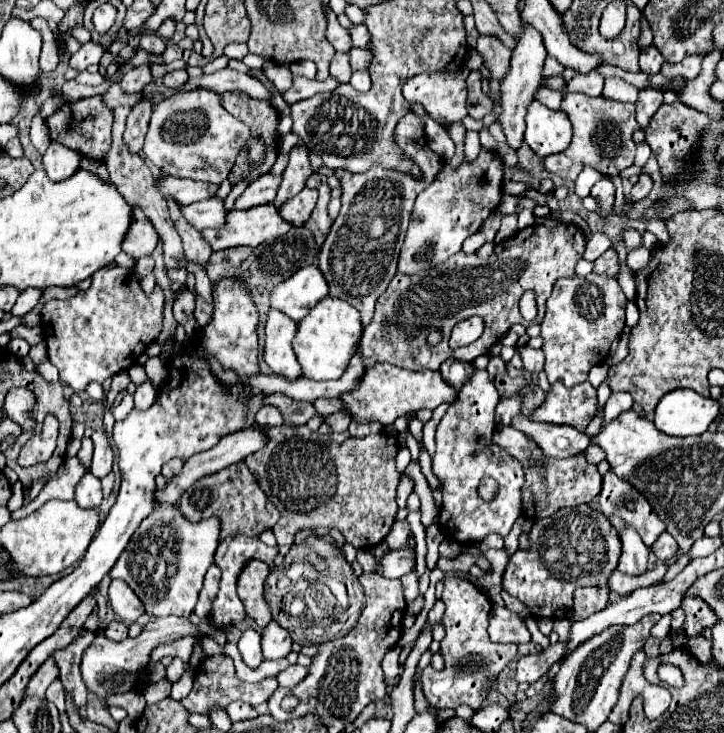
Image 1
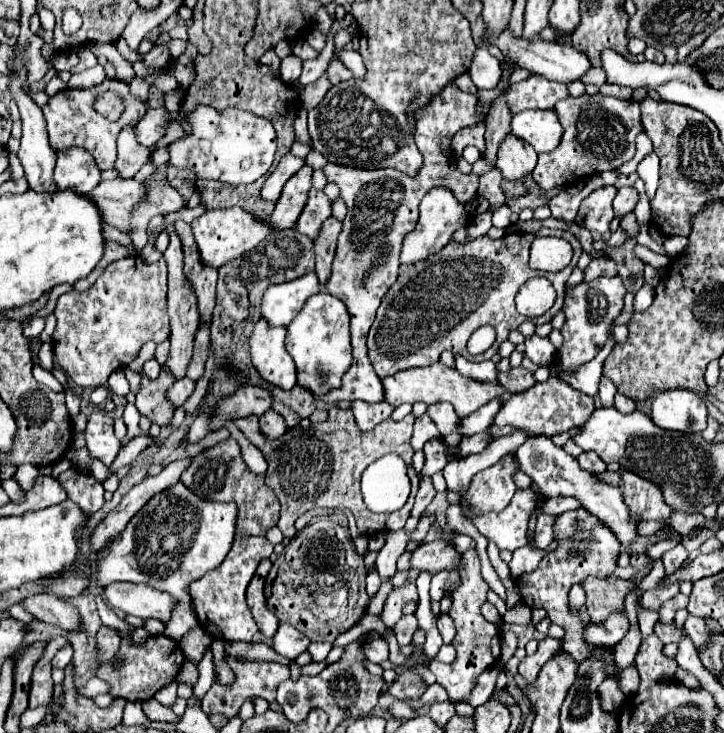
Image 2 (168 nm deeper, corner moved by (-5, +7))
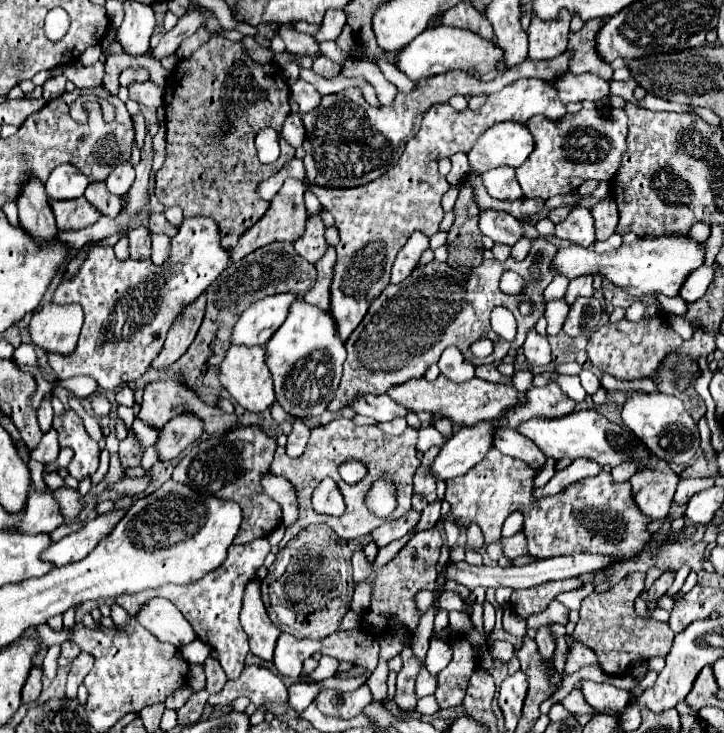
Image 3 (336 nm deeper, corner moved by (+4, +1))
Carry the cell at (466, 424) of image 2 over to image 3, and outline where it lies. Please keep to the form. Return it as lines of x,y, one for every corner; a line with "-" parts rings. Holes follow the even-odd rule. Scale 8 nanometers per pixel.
430,426
430,428
422,428
422,430
420,430
420,436
418,436
416,450
418,450
418,452
426,452
426,450
428,450
430,446
434,446
434,444
444,446
444,442
446,442
446,438
444,438
434,426

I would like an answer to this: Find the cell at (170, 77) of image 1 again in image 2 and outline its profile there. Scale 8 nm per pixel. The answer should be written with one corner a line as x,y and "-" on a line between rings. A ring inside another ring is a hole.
161,74
157,80
155,80
155,86
159,88
159,92
171,92
177,88
177,80
173,74

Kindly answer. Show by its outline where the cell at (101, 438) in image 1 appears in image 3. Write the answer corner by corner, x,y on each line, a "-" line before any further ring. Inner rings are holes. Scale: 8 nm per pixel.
64,412
64,414
56,414
54,416
54,430
58,432
58,444
64,448
64,446
68,446
68,448
72,448
74,450
74,458
72,458
72,462
70,462
70,466
68,466
68,472
70,472
70,476
72,478
76,478
78,482
82,480
82,478
86,478
86,476
92,476
94,472
96,472
96,468
98,468
98,456
100,456
100,446
98,446
98,442
94,442
92,438
90,438
90,434
84,430
84,424
82,424
82,420
78,418
78,414
74,414
74,412

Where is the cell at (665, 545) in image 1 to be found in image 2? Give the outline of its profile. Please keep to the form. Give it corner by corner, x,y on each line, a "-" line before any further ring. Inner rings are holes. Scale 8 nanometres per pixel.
677,544
677,546
671,548
669,552
665,552
663,558
661,558
663,564
665,564
665,574
673,574
675,570
679,570
679,568
685,564
687,556
689,556
689,552
685,550
683,544

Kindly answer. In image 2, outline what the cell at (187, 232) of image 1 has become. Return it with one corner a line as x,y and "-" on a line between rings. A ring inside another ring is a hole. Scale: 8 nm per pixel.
177,220
175,230
183,242
183,254
185,254
185,274
193,282
197,290
199,300
199,314
205,320
211,320
211,312
215,306
215,282
217,282
217,270
213,266
203,266
203,260
199,258
199,252
195,250
195,238
191,232
191,224

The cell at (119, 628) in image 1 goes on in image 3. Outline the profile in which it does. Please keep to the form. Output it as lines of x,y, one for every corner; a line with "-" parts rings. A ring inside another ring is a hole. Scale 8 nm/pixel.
82,652
70,666
70,672
68,672
68,680
66,680
66,696
68,698
76,698
76,690
78,686
82,684
84,676
92,670
94,666
94,658
86,652

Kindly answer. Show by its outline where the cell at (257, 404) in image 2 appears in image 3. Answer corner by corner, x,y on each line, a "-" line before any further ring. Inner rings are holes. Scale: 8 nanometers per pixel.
182,414
170,420
160,432
156,440
158,460
174,460
178,458
190,444
194,444
202,434
202,422
196,416

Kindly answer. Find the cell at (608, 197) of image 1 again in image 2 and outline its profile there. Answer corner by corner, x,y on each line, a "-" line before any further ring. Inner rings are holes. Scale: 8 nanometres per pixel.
603,186
591,192
581,202
581,208
577,212
577,224
601,234
607,232
611,220
615,218
615,214
611,214
611,202
615,198
615,192
617,192
615,186

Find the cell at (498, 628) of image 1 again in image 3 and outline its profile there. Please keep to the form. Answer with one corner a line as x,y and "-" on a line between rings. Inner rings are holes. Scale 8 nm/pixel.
446,590
446,592
440,596
440,600
438,600
438,610
442,610
442,608
466,612
466,604
462,602
462,598
460,598
460,594
458,594
456,590

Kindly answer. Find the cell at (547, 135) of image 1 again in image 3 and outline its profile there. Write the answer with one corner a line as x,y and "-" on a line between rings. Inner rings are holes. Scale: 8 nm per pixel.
494,124
468,152
470,172
484,174
498,166
518,168
534,150
532,134
524,124

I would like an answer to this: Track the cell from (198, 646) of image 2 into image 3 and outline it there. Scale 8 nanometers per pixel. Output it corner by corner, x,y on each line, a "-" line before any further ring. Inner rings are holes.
190,664
190,672
188,672
188,684
194,692
200,692
206,686
206,678
204,678
204,666
196,666

